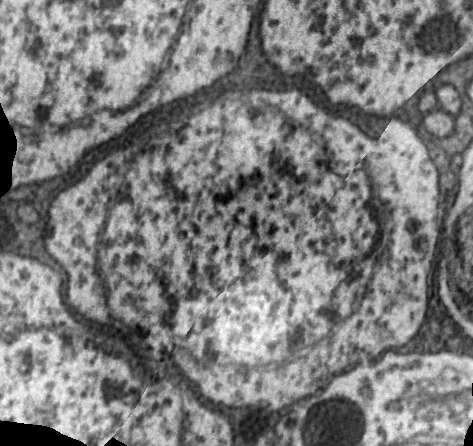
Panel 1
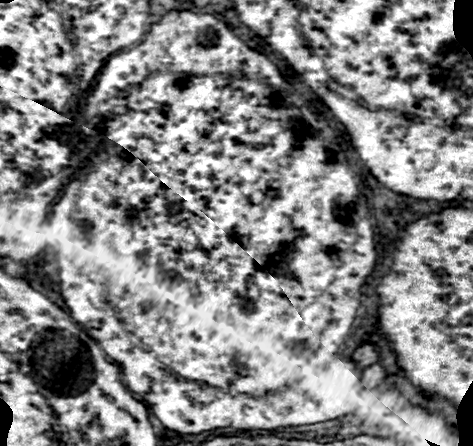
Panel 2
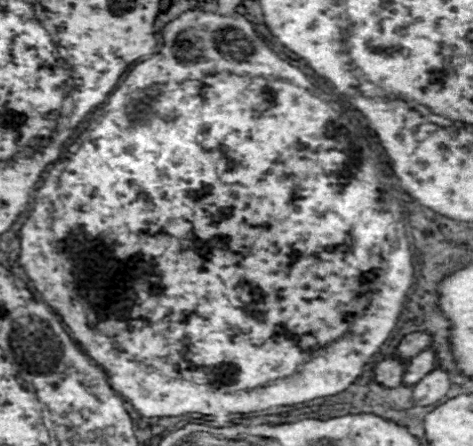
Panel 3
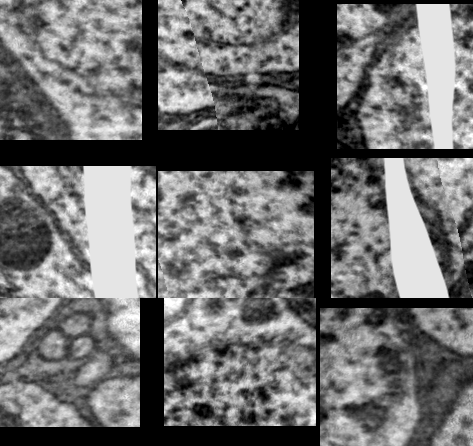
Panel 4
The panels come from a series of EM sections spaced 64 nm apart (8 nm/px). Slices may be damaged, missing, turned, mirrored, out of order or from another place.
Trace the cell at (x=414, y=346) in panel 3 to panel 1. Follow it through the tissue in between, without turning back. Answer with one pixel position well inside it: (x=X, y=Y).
(x=428, y=101)

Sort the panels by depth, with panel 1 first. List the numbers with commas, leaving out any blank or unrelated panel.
1, 2, 4, 3

